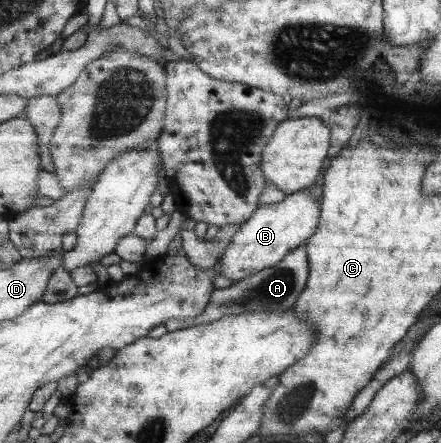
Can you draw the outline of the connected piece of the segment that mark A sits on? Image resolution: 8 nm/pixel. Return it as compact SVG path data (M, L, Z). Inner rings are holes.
M305 247L293 249L288 252L282 261L273 265L271 268L264 268L258 273L253 273L251 276L239 279L228 288L218 288L213 291L212 299L208 307L202 315L193 317L192 319L172 319L167 321L169 332L175 332L187 327L195 325L204 325L211 321L216 321L220 317L233 316L236 314L245 313L260 313L290 310L292 305L298 299L302 289L305 288L305 283L309 274L309 263Z

